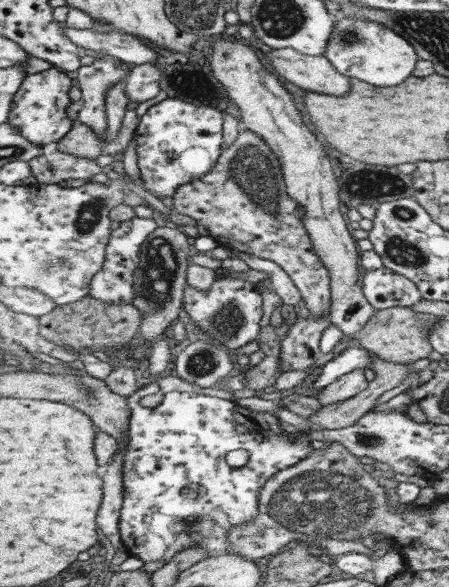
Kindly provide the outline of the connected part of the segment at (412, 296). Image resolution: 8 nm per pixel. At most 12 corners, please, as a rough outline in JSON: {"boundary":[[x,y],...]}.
{"boundary":[[385,267],[366,271],[361,291],[375,310],[421,299],[411,280]]}

